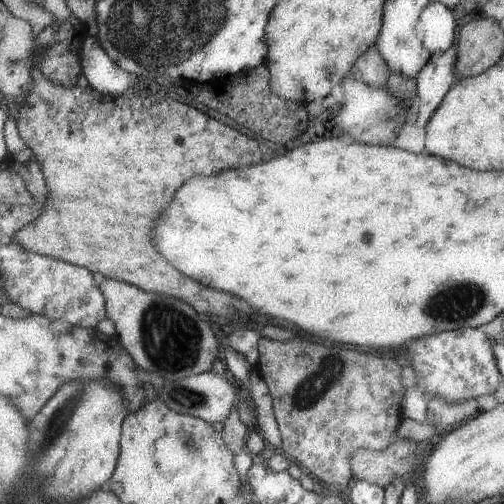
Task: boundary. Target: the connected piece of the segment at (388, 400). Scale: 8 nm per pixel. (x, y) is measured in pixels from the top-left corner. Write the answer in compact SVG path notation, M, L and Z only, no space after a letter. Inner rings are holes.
M262 337L259 340L257 369L270 391L281 432L281 446L286 456L294 458L301 468L306 468L320 487L336 490L353 482L349 458L356 450L381 451L398 440L396 429L402 422L402 396L407 388L400 380L402 368L396 360L378 358L356 350L328 348L300 337L288 341Z

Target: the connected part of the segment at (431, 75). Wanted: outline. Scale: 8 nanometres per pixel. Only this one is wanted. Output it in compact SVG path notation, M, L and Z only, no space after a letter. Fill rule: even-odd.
M452 43L447 51L432 54L417 74L417 97L421 106L414 120L420 126L425 126L455 82L457 56L457 46Z

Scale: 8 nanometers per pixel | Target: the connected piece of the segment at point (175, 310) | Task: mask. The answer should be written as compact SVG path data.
M103 277L101 289L107 296L109 318L116 324L116 334L138 368L156 372L165 381L210 372L218 356L218 340L212 328L198 318L199 312L193 306L182 299L151 293L120 279Z

